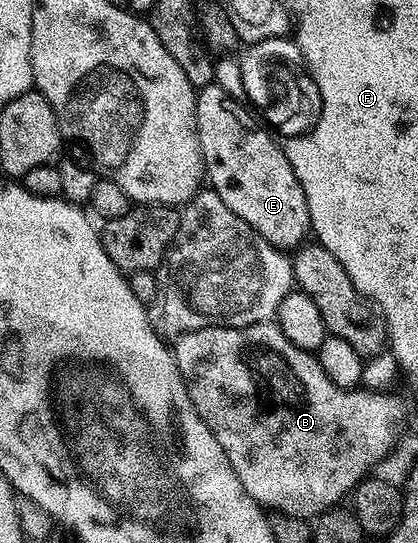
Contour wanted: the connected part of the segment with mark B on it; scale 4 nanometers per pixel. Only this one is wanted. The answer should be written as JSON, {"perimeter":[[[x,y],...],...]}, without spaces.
{"perimeter":[[[277,323],[249,324],[243,328],[201,328],[186,332],[173,341],[172,351],[174,361],[180,370],[182,380],[190,395],[196,414],[206,423],[208,430],[220,442],[220,450],[228,454],[228,462],[232,462],[232,470],[236,470],[236,478],[240,478],[240,486],[248,490],[248,494],[263,509],[283,512],[301,520],[310,520],[328,509],[341,505],[342,500],[353,493],[354,487],[367,475],[373,464],[378,463],[385,455],[391,453],[395,445],[394,435],[398,432],[398,404],[387,391],[367,390],[361,386],[356,388],[341,388],[336,386],[328,374],[320,366],[317,355],[300,350],[278,329]]]}

